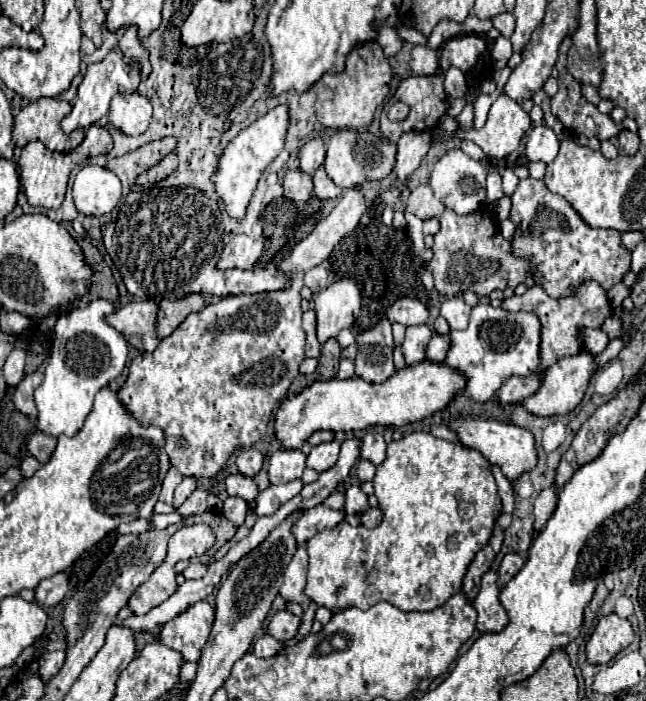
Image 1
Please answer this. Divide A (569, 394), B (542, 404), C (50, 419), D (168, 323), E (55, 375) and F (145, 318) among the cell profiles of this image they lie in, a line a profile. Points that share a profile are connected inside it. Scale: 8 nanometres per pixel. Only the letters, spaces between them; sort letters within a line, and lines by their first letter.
A B
C E
D
F

